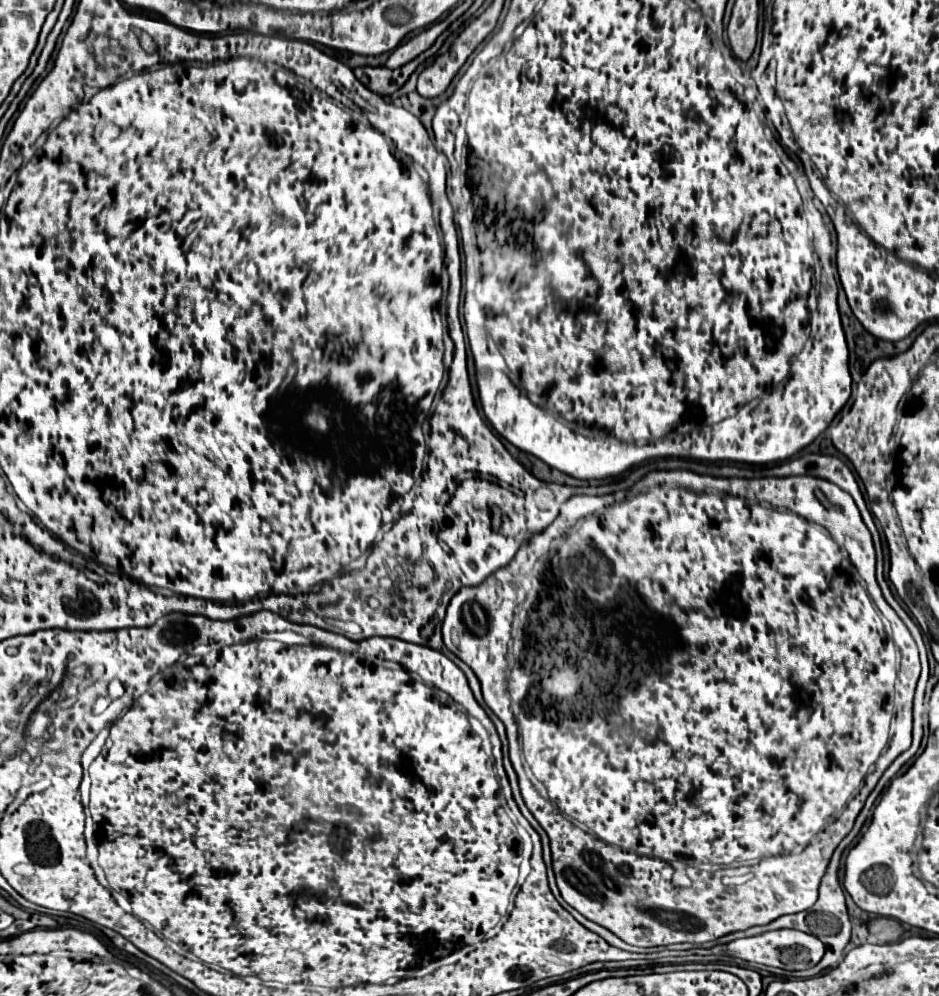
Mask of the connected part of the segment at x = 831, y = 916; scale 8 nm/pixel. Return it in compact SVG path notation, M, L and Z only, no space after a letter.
M851 835L837 847L835 855L831 857L831 863L821 879L821 885L819 885L819 899L815 903L813 909L805 911L805 913L795 913L795 915L783 915L779 917L775 923L769 923L767 927L761 927L759 931L775 931L775 929L799 929L799 931L805 931L805 933L811 933L815 935L817 939L821 939L827 947L827 953L823 957L823 961L817 965L817 967L812 967L810 970L801 970L790 972L789 977L792 978L809 978L823 973L825 969L833 969L835 965L839 965L839 961L843 959L843 951L851 939L851 921L849 921L849 915L847 915L847 907L845 907L845 895L843 895L843 889L839 885L839 879L837 879L837 867L839 867L839 857L843 853L843 849L849 845L851 841Z

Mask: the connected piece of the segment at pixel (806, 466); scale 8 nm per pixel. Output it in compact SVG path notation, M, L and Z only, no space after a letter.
M803 455L803 457L797 457L797 459L791 459L791 461L777 465L777 477L789 477L789 475L823 477L823 479L839 485L843 491L851 493L851 497L855 499L855 503L861 511L865 525L873 533L873 539L877 539L875 543L879 543L879 533L873 523L873 515L871 515L871 511L867 511L867 505L863 501L863 495L859 491L859 485L855 481L851 469L841 459L831 457L831 455Z

